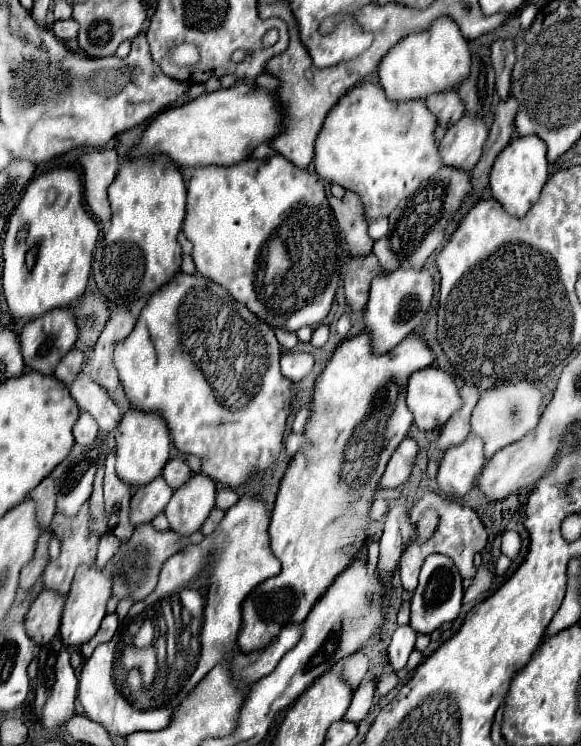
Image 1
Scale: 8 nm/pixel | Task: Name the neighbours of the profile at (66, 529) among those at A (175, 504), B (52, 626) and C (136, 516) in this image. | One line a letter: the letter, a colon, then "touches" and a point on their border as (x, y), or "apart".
A: apart
B: touches (56, 591)
C: apart

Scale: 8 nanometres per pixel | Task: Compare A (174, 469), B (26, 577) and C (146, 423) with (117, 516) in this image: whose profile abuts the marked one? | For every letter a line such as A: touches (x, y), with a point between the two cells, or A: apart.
A: apart
B: apart
C: touches (116, 471)

